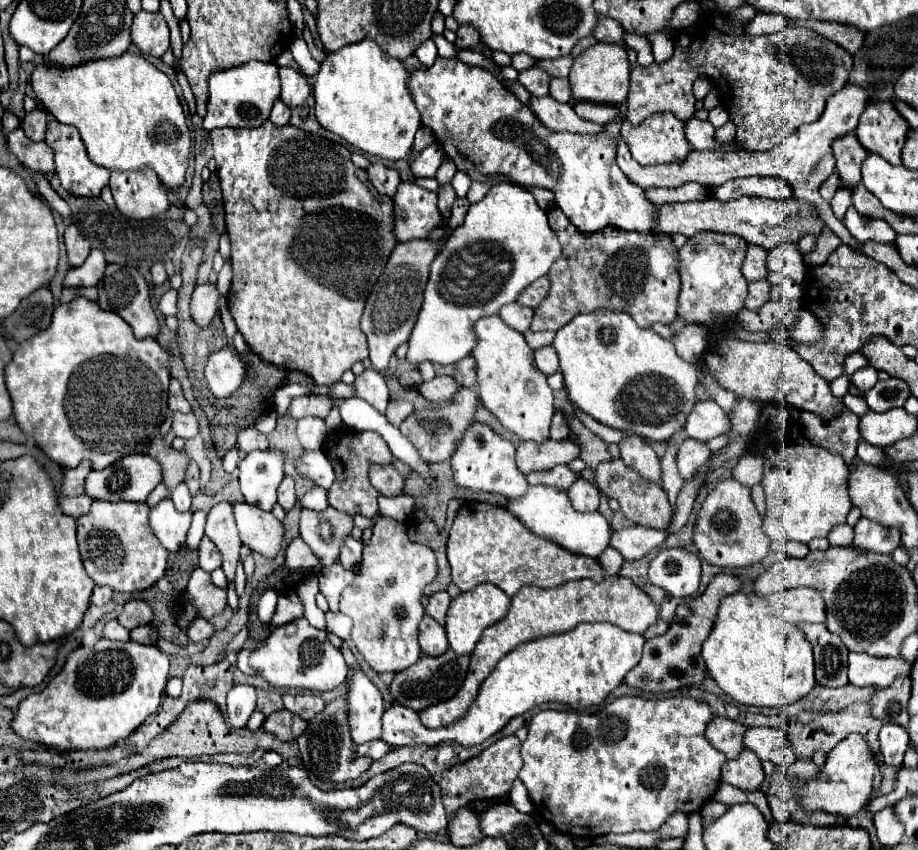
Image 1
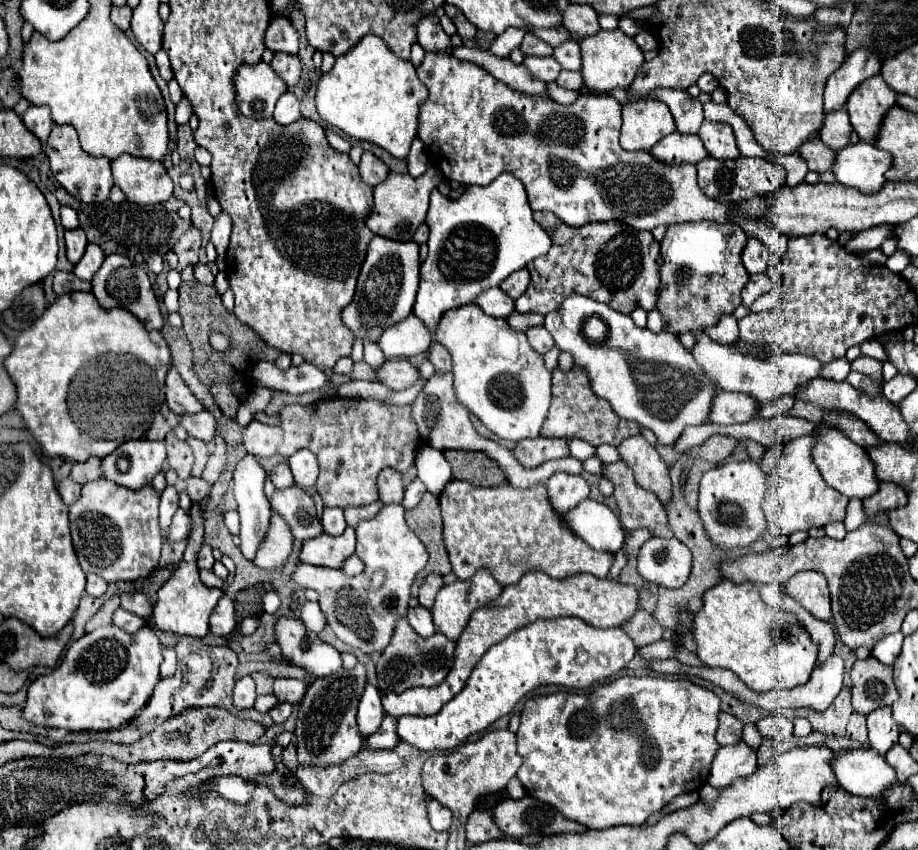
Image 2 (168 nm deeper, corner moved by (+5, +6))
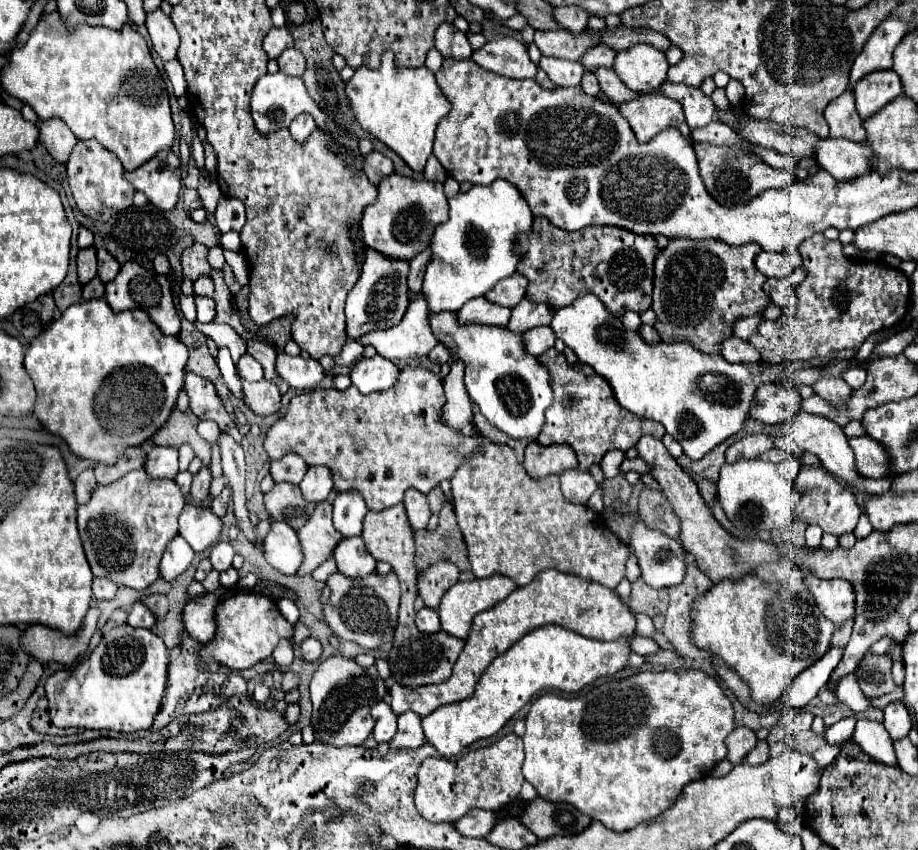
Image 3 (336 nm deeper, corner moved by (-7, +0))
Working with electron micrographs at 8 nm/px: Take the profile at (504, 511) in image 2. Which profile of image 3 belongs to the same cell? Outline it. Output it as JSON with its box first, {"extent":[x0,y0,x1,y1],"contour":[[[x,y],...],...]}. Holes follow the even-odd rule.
{"extent":[451,439,629,589],"contour":[[[483,439],[481,447],[477,447],[477,451],[473,451],[465,463],[459,467],[457,475],[451,479],[451,485],[453,485],[453,505],[455,505],[455,515],[457,515],[457,523],[463,531],[463,537],[465,537],[465,543],[467,543],[467,549],[469,549],[469,561],[471,561],[471,571],[475,577],[491,577],[495,573],[499,575],[507,575],[511,577],[519,587],[527,585],[529,581],[533,581],[533,577],[543,571],[543,569],[559,569],[559,571],[565,571],[565,573],[571,573],[571,575],[577,575],[577,577],[583,577],[583,579],[591,579],[591,581],[597,581],[609,589],[615,589],[621,581],[621,577],[625,577],[625,561],[629,557],[629,547],[625,543],[621,543],[621,539],[617,539],[617,535],[613,535],[613,531],[607,527],[605,519],[595,513],[593,509],[585,507],[585,505],[573,505],[573,503],[567,503],[563,493],[561,493],[561,485],[559,485],[559,475],[547,475],[543,479],[533,479],[527,475],[523,463],[517,461],[515,453],[507,447],[507,445],[495,445],[491,443],[489,439]]]}

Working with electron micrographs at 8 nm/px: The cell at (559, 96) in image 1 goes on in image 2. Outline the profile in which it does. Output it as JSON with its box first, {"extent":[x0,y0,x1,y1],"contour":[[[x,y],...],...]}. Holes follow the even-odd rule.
{"extent":[555,71,583,91],"contour":[[[561,71],[555,83],[557,83],[559,87],[575,89],[575,91],[579,91],[581,85],[583,85],[583,83],[581,83],[581,75],[579,75],[579,71]]]}

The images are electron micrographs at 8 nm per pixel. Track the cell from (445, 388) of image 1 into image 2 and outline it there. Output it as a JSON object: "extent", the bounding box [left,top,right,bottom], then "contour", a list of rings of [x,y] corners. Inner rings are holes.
{"extent":[377,359,421,389],"contour":[[[397,359],[397,361],[387,361],[381,369],[377,369],[379,381],[385,383],[391,389],[407,389],[411,387],[417,379],[421,379],[421,373],[415,365],[411,365],[407,359]]]}

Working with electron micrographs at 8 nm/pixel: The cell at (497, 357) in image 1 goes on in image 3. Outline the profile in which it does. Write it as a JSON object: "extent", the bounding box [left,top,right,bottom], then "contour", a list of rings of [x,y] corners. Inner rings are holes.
{"extent":[429,311,553,439],"contour":[[[441,311],[441,315],[429,315],[429,325],[435,337],[453,349],[453,355],[465,363],[465,387],[473,403],[479,405],[481,413],[501,431],[515,439],[535,439],[543,427],[543,413],[553,405],[553,389],[549,383],[549,371],[539,365],[535,355],[529,355],[523,347],[523,337],[519,333],[511,333],[507,327],[489,327],[489,325],[459,325],[455,313]]]}

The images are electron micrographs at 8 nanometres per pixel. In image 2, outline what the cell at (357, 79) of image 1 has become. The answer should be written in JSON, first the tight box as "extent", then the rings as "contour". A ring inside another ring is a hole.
{"extent":[315,33,427,159],"contour":[[[367,33],[353,49],[349,49],[349,53],[335,59],[335,65],[331,71],[321,73],[317,83],[315,105],[317,105],[317,113],[329,125],[341,129],[345,135],[375,143],[387,153],[391,153],[393,157],[405,159],[411,147],[411,139],[417,135],[417,113],[419,113],[419,105],[425,99],[427,99],[427,89],[417,79],[413,63],[395,57],[385,45],[385,41],[381,41],[381,37]]]}

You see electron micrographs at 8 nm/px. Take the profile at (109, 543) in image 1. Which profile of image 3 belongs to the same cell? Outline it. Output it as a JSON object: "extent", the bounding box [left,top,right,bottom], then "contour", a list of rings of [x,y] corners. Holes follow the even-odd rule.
{"extent":[77,469,185,591],"contour":[[[145,469],[131,471],[129,475],[123,475],[121,479],[117,479],[115,483],[99,485],[93,491],[91,501],[85,505],[79,505],[77,509],[79,533],[81,533],[81,541],[83,541],[85,555],[93,575],[111,579],[117,585],[125,585],[137,591],[149,587],[159,577],[159,561],[165,547],[179,533],[177,519],[183,507],[185,507],[185,497],[179,485],[173,479],[153,479],[147,475]]]}

